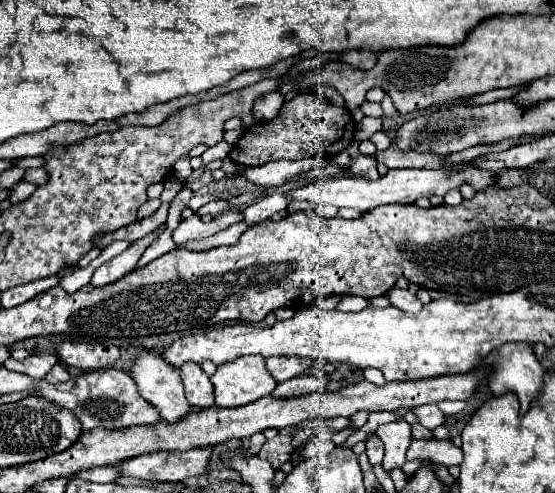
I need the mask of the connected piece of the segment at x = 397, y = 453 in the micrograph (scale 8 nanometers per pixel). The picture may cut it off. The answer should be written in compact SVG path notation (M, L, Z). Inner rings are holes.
M401 417L393 423L381 425L375 435L385 443L383 469L389 471L393 467L401 467L405 463L405 451L411 443L411 425Z

